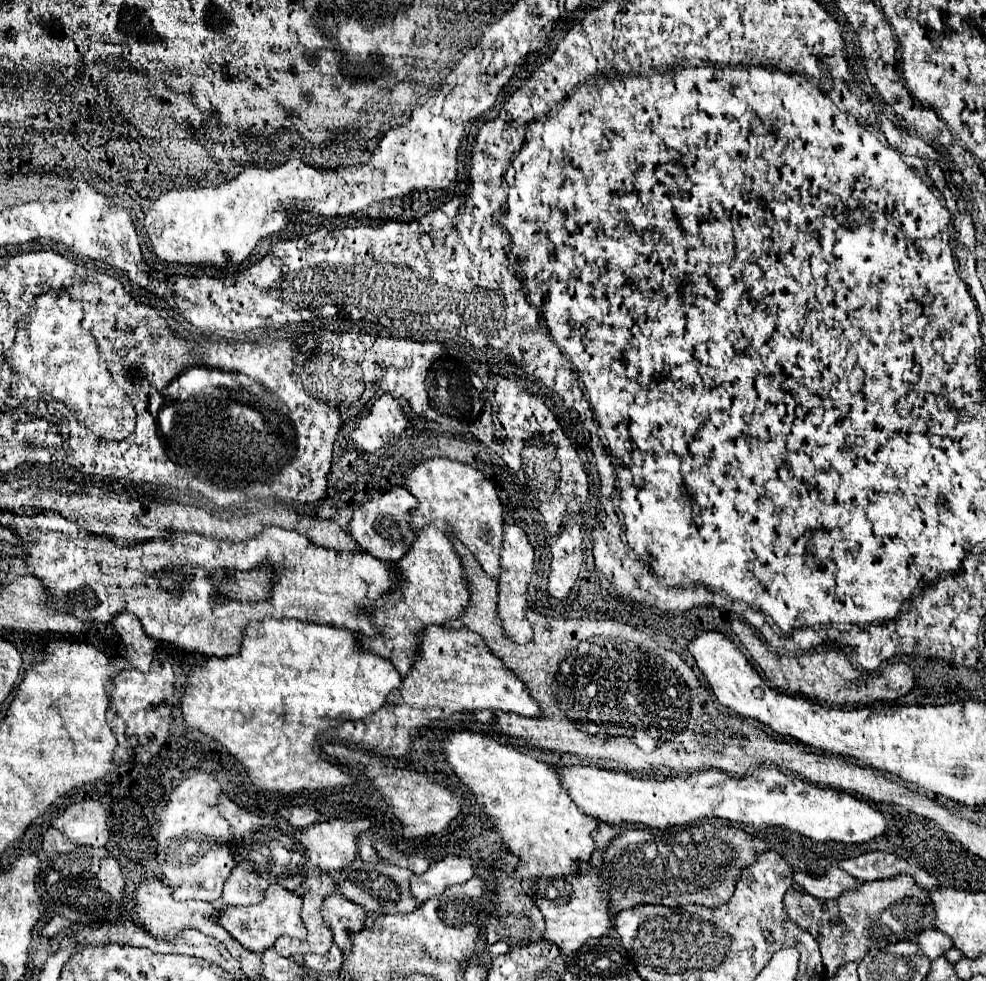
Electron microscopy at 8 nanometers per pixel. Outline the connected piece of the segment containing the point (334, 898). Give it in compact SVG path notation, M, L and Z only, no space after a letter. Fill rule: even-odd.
M331 894L323 900L322 915L329 922L333 940L341 950L351 948L349 932L359 932L365 924L365 910L341 894Z

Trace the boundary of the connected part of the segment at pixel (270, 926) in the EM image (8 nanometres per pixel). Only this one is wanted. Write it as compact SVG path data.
M271 884L265 892L265 900L255 904L255 906L225 906L215 920L219 922L219 926L223 926L239 944L243 944L243 948L261 954L263 950L267 950L269 946L273 946L273 942L279 936L293 936L293 938L305 938L307 928L301 920L301 898L283 888L281 884Z

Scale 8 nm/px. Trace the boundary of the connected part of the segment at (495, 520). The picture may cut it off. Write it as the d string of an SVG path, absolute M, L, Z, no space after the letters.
M433 458L421 462L409 474L405 488L419 500L417 508L409 512L409 524L415 530L433 520L445 520L451 526L451 532L473 552L473 556L477 556L477 562L491 578L501 574L499 552L503 536L503 510L495 486L481 476L477 468L463 462L453 462L449 458Z

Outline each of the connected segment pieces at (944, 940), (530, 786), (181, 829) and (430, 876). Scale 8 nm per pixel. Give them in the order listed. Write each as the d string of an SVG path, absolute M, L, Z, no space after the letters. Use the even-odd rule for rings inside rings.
M931 928L931 930L925 930L925 932L919 934L917 946L921 948L921 952L925 956L929 956L929 960L935 960L935 958L943 956L953 944L949 942L949 936L945 936L943 932L937 932L935 928Z
M477 732L449 734L441 754L461 784L467 786L481 812L491 820L503 844L519 856L515 878L571 874L569 868L591 858L595 850L591 832L599 822L585 816L573 804L561 788L553 766L525 756L513 746L501 746L495 738Z
M193 774L173 790L159 810L155 840L155 862L163 880L173 888L179 900L205 900L221 898L223 884L231 870L237 866L231 846L223 840L231 838L231 828L217 812L217 796L223 792L221 784L211 774ZM189 816L197 816L191 820Z
M447 856L439 862L433 862L429 870L421 876L413 876L409 890L417 902L425 902L433 894L441 894L451 884L467 882L475 872L475 866L469 858Z

